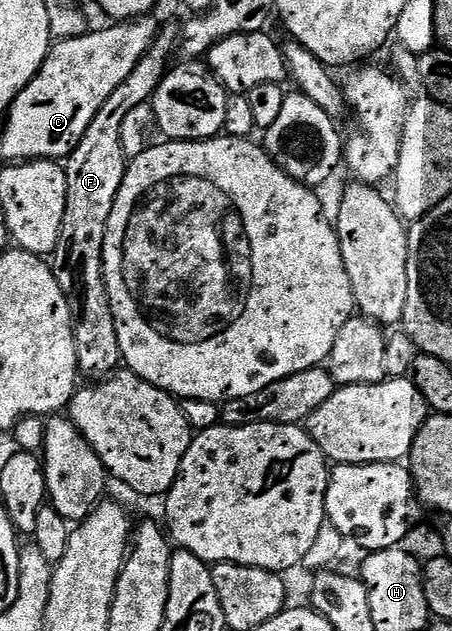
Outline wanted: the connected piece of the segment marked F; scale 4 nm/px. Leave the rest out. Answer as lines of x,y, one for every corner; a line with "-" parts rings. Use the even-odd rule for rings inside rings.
163,24
150,49
136,63
132,75
108,95
104,107
96,111
96,119
88,123
84,139
65,158
64,168
68,195
64,207
64,223
60,227
60,239
52,254
52,268
64,299
68,299
68,311
74,324
78,372
83,378
97,383
114,376
123,364
120,339
116,339
116,323
104,279
104,235
108,231
108,219
112,219
112,207
116,207
116,195
124,183
128,159
120,143
120,127
132,107
147,104
153,98
158,85
171,68
175,56
180,29
176,24

